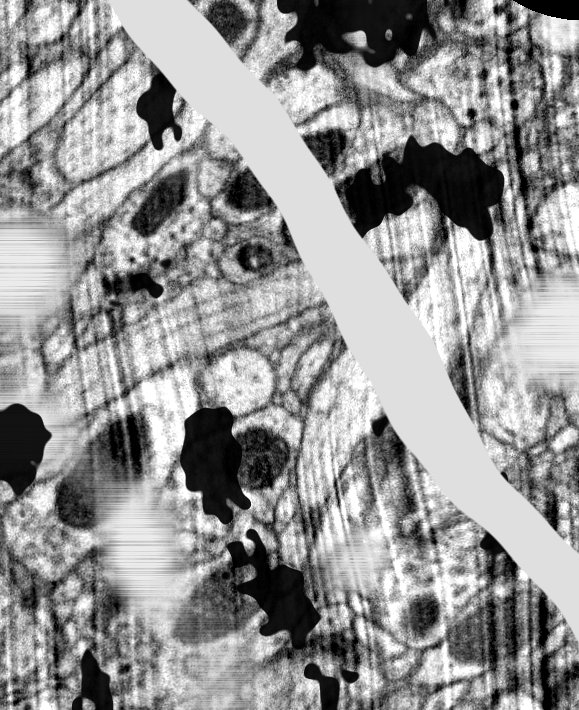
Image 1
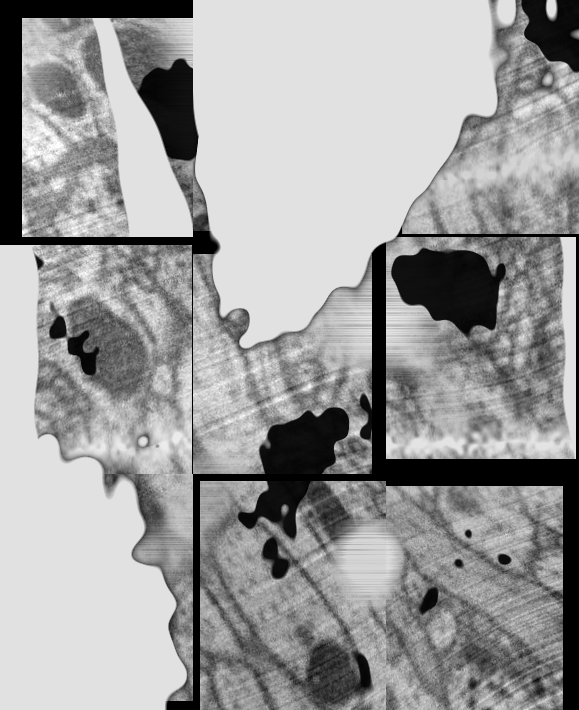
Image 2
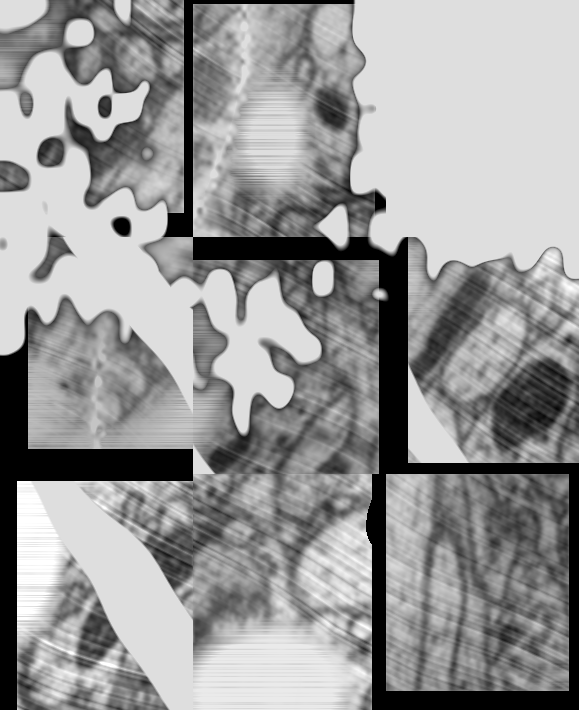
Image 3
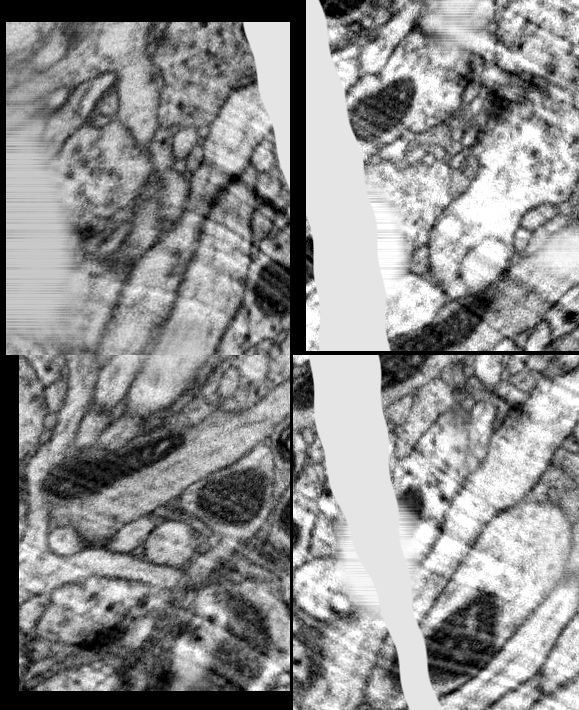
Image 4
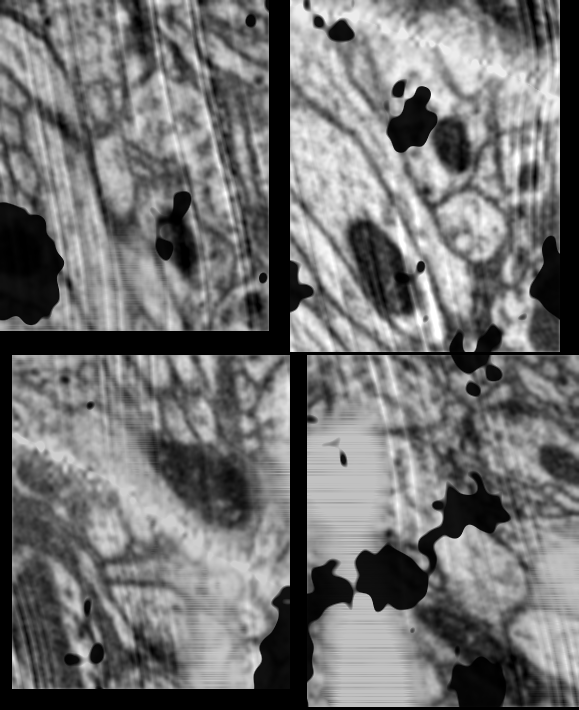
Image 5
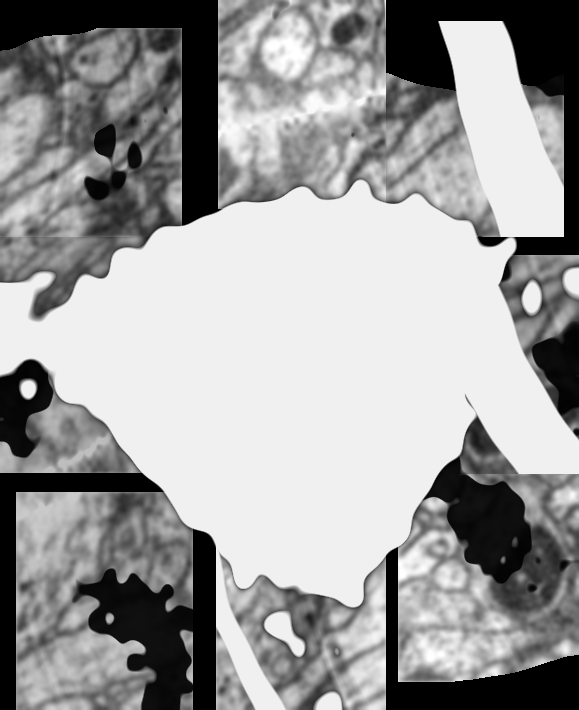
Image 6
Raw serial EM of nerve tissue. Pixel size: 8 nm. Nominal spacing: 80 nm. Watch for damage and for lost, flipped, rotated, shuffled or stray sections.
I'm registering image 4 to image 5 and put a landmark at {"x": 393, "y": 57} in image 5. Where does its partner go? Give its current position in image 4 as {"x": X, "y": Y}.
{"x": 454, "y": 439}

